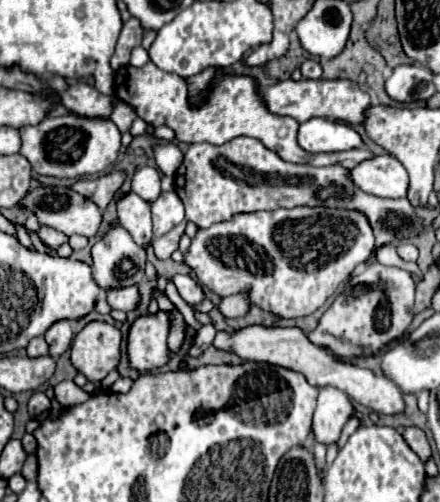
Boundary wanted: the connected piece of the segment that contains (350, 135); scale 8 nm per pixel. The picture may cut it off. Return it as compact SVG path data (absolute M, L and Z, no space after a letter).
M310 118L300 124L298 144L306 152L342 152L362 148L364 142L360 134L344 122L328 118Z

